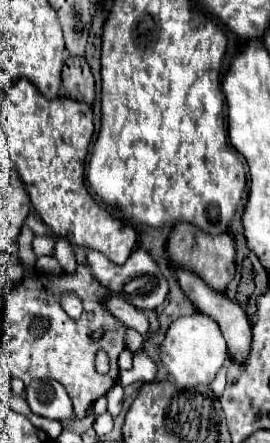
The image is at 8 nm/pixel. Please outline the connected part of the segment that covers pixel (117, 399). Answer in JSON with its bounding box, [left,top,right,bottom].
[107,384,123,418]

